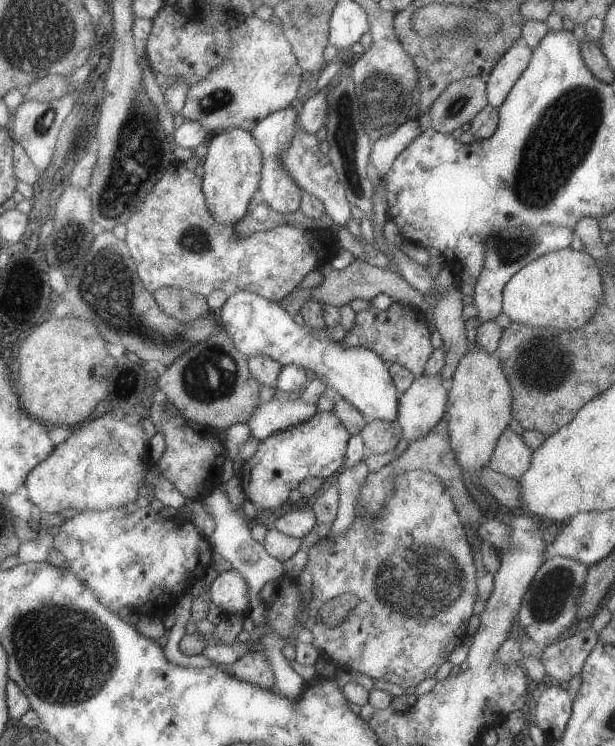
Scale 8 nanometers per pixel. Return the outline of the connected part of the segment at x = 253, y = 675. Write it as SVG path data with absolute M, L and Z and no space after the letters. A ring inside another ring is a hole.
M253 650L243 654L241 658L229 664L228 672L235 678L245 680L257 688L265 688L265 690L274 688L273 672L269 668L269 662L263 650Z

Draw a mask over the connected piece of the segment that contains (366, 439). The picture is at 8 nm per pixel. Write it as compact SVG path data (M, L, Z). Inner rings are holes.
M367 421L358 434L370 454L385 454L393 450L402 438L402 430L396 421Z

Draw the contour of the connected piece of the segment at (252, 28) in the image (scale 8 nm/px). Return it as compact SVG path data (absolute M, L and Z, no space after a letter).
M252 15L231 28L230 55L201 82L188 86L180 111L186 121L199 122L210 135L230 128L251 132L268 114L289 107L297 96L303 71L280 25Z

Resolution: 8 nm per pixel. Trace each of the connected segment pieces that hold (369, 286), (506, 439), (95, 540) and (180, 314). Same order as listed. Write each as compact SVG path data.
M356 258L347 267L341 270L331 268L330 262L325 260L320 270L324 277L321 285L291 291L287 296L278 300L278 303L286 311L297 317L301 304L307 302L307 300L315 300L315 302L323 302L325 305L340 307L341 305L347 305L348 302L354 298L370 301L372 298L375 298L375 295L378 293L383 293L389 296L391 300L394 300L394 302L405 304L405 306L411 307L415 311L424 313L424 309L427 308L425 297L420 292L417 292L413 286L409 286L401 275L394 273L390 269L372 267L370 264L363 262L363 260Z
M507 427L497 439L489 456L488 467L510 479L519 479L529 468L532 451L525 446L522 436Z
M149 505L143 508L137 507L135 511L128 512L125 507L123 508L110 508L105 509L103 511L82 511L72 518L66 519L61 526L56 528L54 531L54 537L52 542L52 548L57 550L57 552L61 552L66 562L67 568L77 576L77 580L79 582L83 582L85 584L85 588L89 588L89 590L93 590L95 594L95 598L107 608L107 610L111 610L112 612L117 612L119 608L125 608L127 606L130 610L140 614L140 615L148 615L148 616L157 616L161 618L166 612L169 612L174 607L175 597L179 593L186 592L190 583L194 582L201 572L200 569L200 561L199 561L199 553L205 549L207 544L203 544L203 540L201 539L201 531L193 526L192 522L183 518L183 516L175 515L173 518L162 518L157 515L158 512L155 512Z
M161 287L152 292L161 312L179 322L193 322L198 316L211 313L205 297L178 287Z

